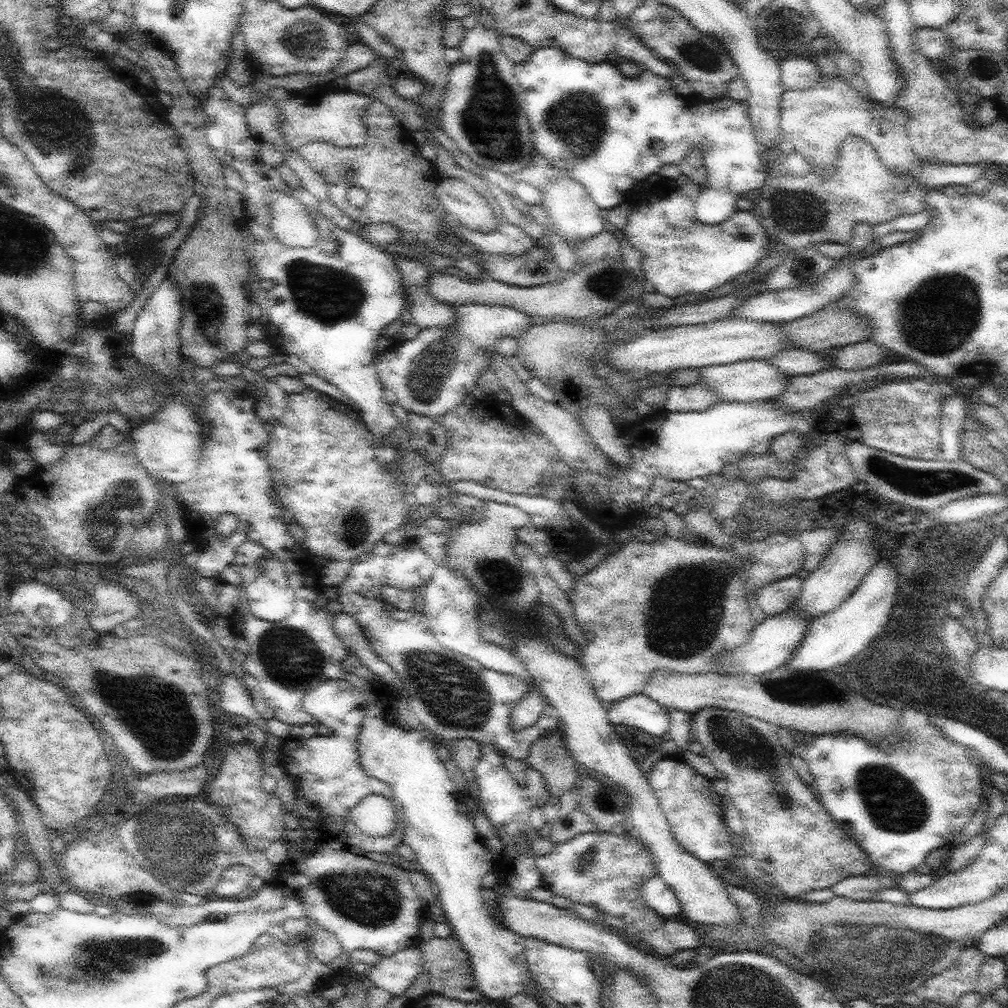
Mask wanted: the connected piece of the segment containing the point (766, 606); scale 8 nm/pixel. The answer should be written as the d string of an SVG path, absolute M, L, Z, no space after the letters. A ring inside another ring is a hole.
M790 576L763 586L757 592L757 604L767 617L778 614L797 600L803 582L798 576Z

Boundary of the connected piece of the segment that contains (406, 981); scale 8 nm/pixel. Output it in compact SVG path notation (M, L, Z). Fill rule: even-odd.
M410 947L392 956L382 957L379 964L367 974L370 983L394 997L406 995L423 972L422 955L419 947Z

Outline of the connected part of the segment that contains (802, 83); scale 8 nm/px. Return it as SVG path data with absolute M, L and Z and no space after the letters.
M808 58L782 60L780 72L785 92L806 91L820 83L820 67Z

